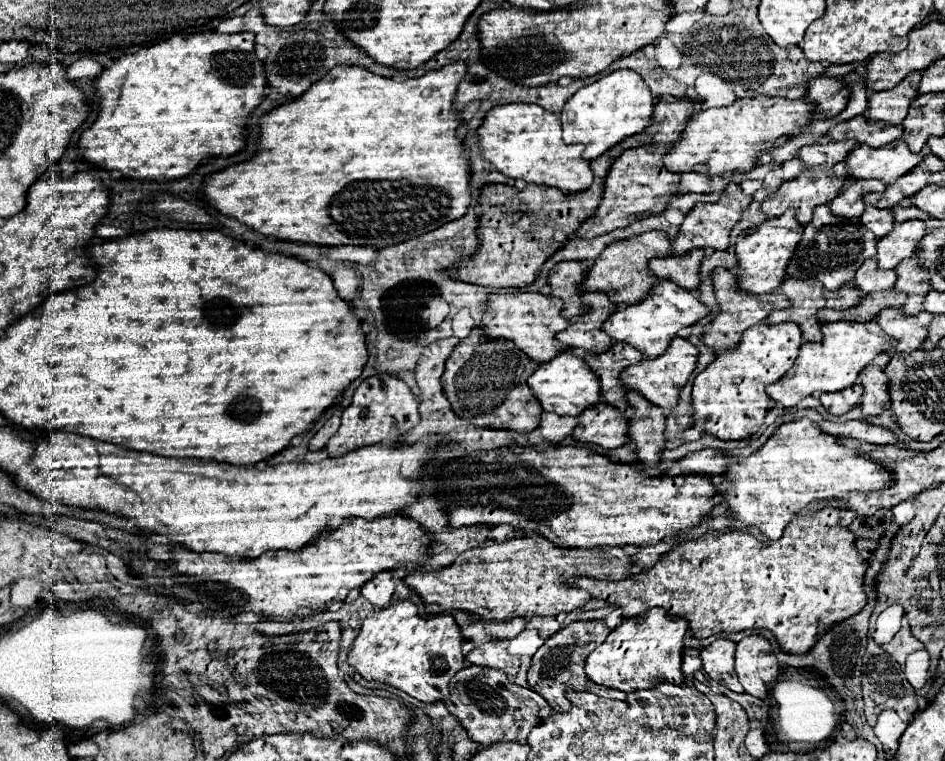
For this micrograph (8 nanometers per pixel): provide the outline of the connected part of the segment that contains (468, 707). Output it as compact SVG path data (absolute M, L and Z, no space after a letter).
M470 665L454 675L450 683L450 697L444 703L462 723L468 737L480 745L490 745L496 741L516 741L526 745L530 729L552 713L546 699L530 687L516 685L504 671L478 665Z

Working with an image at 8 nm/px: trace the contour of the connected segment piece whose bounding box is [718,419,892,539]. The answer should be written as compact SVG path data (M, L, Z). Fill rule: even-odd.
M798 419L782 423L758 451L750 453L748 457L738 457L736 463L730 463L726 473L722 473L722 485L718 495L728 503L732 523L744 523L738 527L756 527L768 539L780 539L792 515L800 513L802 507L808 505L812 499L846 497L850 491L876 491L888 487L890 481L892 481L890 473L884 471L884 467L866 457L860 457L858 451L850 447L838 445L836 437L820 431L820 427L814 425L812 421Z

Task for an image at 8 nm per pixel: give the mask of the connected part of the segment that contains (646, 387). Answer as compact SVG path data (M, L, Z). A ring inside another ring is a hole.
M676 337L676 339L672 339L672 343L668 345L664 355L654 357L654 359L642 359L640 363L634 363L632 367L626 367L620 373L620 381L624 383L624 387L630 387L630 389L638 391L650 403L654 403L658 407L664 407L664 409L672 409L678 401L680 389L684 387L684 383L688 381L688 377L694 369L696 357L698 357L698 349L692 343L688 343L686 339Z

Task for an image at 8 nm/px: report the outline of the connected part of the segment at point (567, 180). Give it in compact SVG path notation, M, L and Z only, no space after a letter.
M512 103L492 107L476 131L476 145L486 161L512 179L558 187L564 193L584 191L594 179L590 163L580 157L584 145L566 145L562 141L560 117L540 105Z

